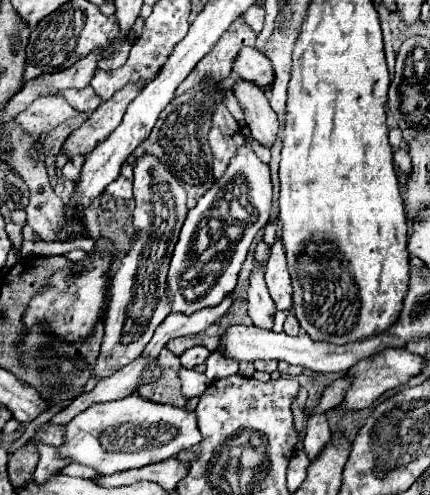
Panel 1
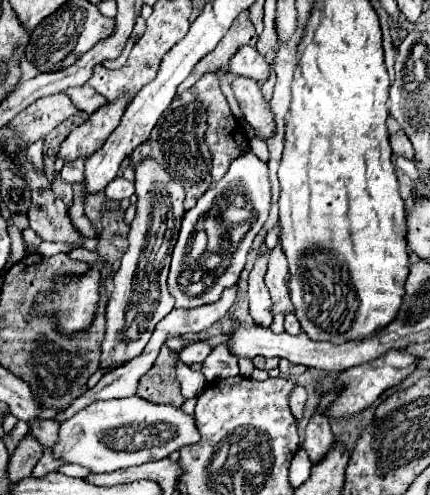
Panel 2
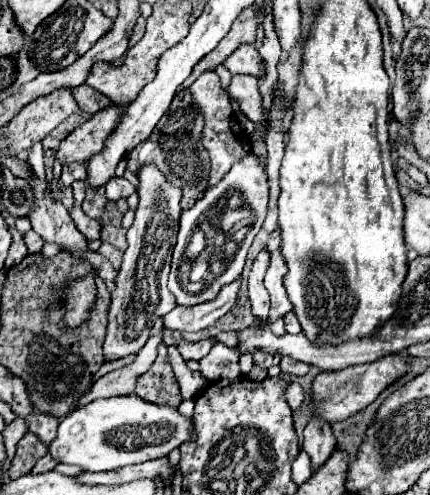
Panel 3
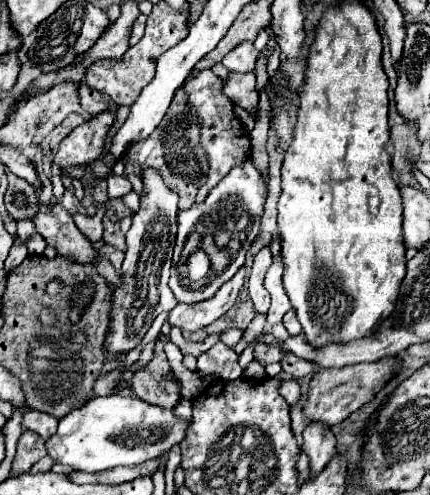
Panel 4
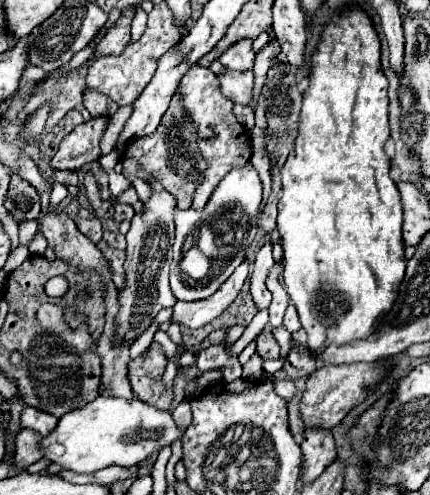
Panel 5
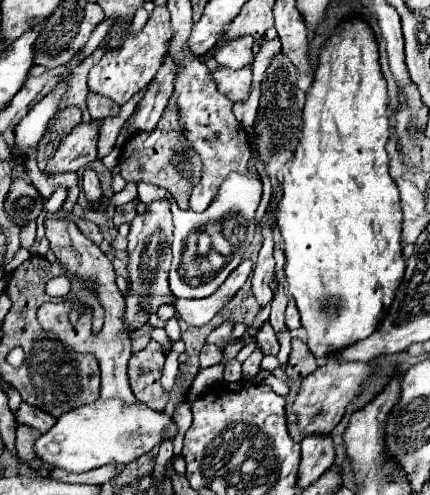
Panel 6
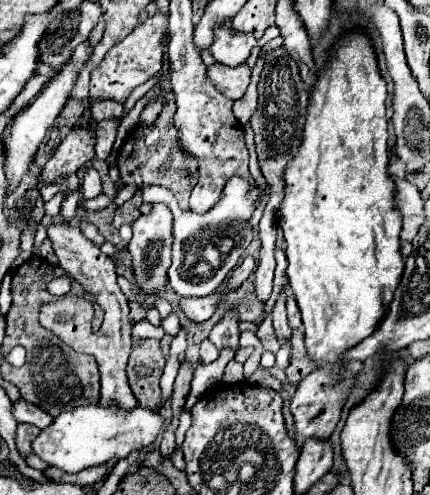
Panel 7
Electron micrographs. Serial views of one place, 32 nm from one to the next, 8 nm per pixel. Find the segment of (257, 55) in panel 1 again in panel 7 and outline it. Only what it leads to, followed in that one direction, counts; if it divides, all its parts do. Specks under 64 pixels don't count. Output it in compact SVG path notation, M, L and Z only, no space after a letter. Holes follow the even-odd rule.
M222 24L222 26L216 26L216 38L214 38L214 44L210 46L210 52L216 62L236 68L240 64L246 64L252 46L263 47L265 43L277 36L279 31L271 31L271 33L266 31L260 40L256 40L254 36L248 36L248 34L234 34L230 30L230 24Z

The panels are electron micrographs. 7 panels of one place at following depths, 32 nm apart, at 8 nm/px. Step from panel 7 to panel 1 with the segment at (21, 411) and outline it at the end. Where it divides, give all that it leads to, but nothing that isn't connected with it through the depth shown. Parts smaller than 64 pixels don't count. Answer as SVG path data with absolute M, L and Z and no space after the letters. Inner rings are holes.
M44 424L40 430L36 430L36 438L40 438L48 446L62 446L64 444L64 428L62 426L52 426Z

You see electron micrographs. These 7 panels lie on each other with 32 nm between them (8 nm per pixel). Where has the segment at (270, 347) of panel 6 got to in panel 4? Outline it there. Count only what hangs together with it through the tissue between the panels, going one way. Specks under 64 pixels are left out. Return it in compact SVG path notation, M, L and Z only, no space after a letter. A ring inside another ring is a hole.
M254 348L254 358L266 366L270 362L280 362L282 360L282 352L278 348Z

